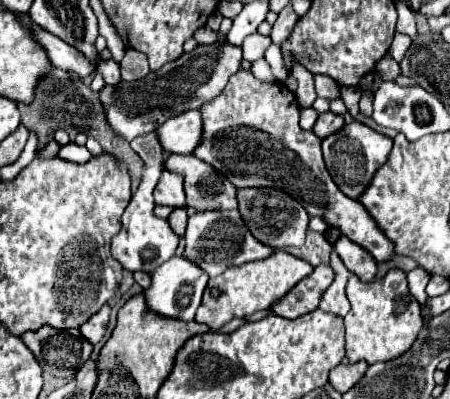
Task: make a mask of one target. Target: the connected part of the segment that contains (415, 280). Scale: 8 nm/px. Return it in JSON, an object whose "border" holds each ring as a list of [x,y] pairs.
{"border":[[[416,267],[416,269],[408,271],[406,277],[408,277],[408,283],[410,283],[412,295],[418,297],[418,301],[420,301],[420,305],[422,305],[422,313],[424,313],[424,319],[426,319],[426,299],[428,299],[428,295],[426,295],[426,291],[424,291],[424,277],[428,277],[428,273],[426,273],[424,269]]]}

